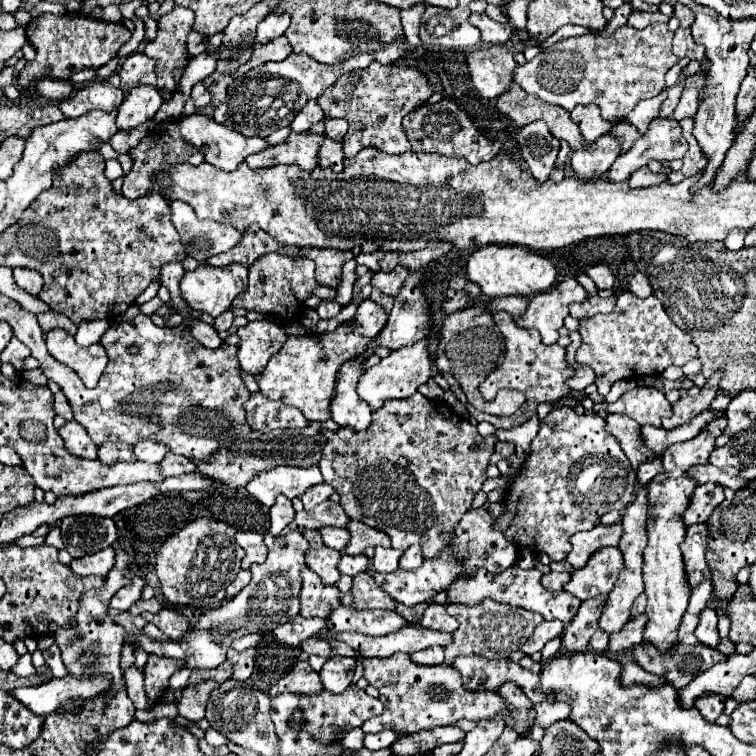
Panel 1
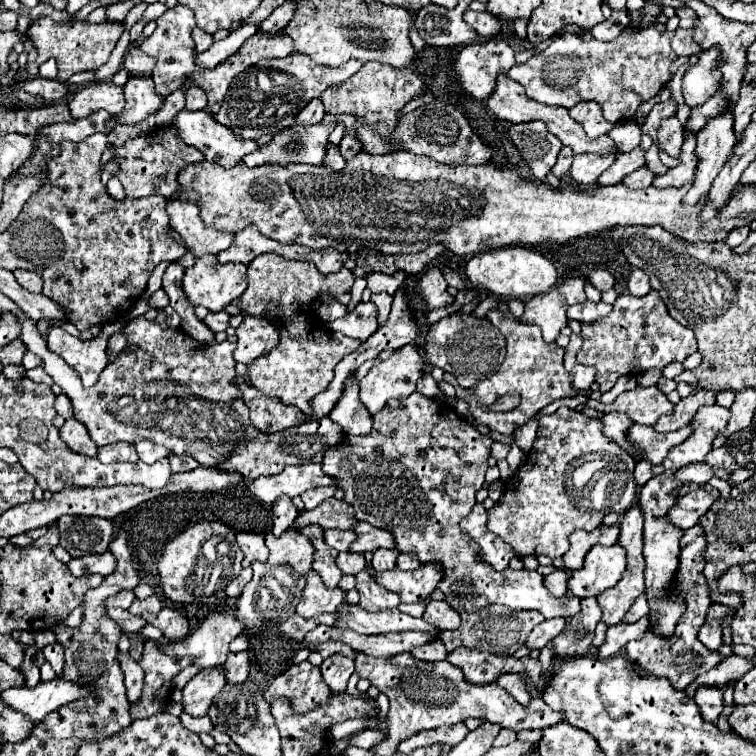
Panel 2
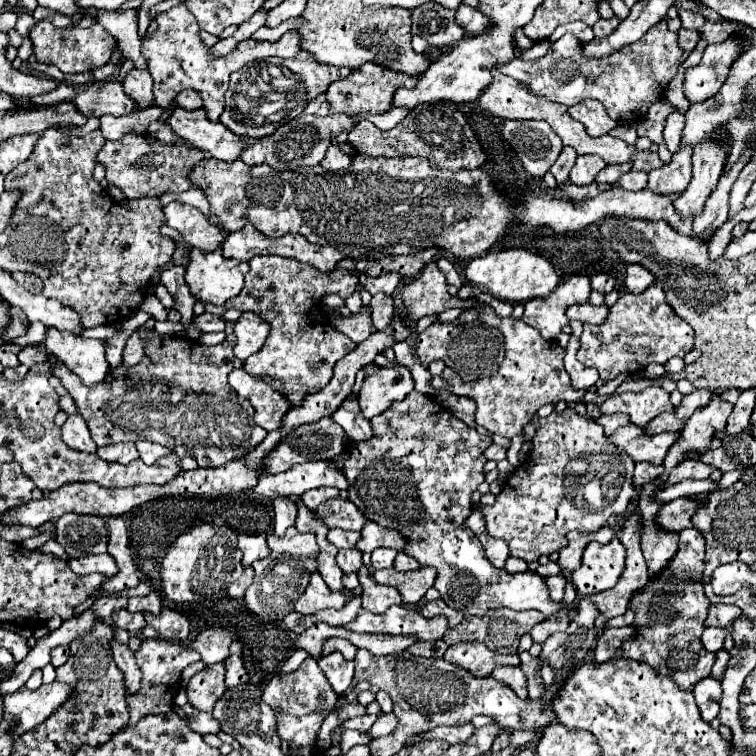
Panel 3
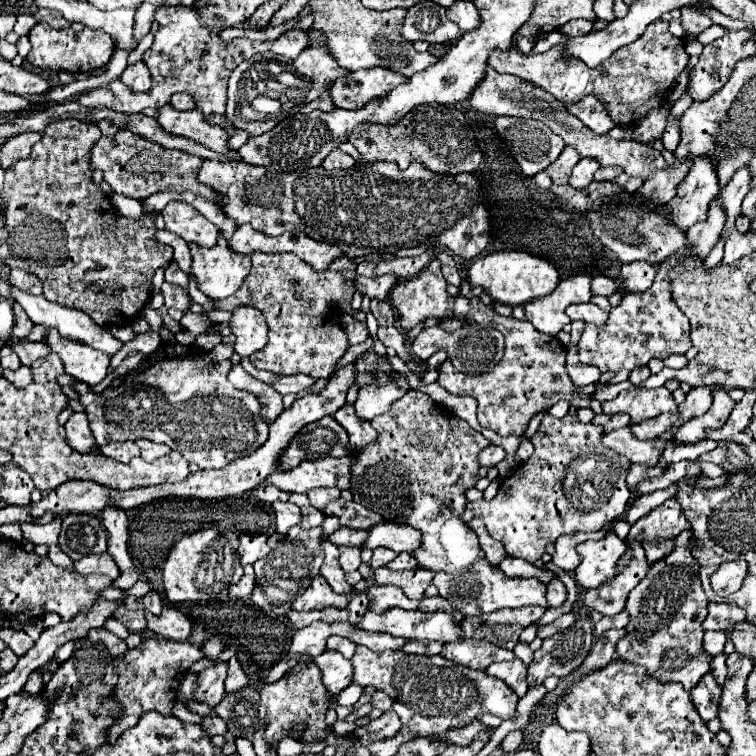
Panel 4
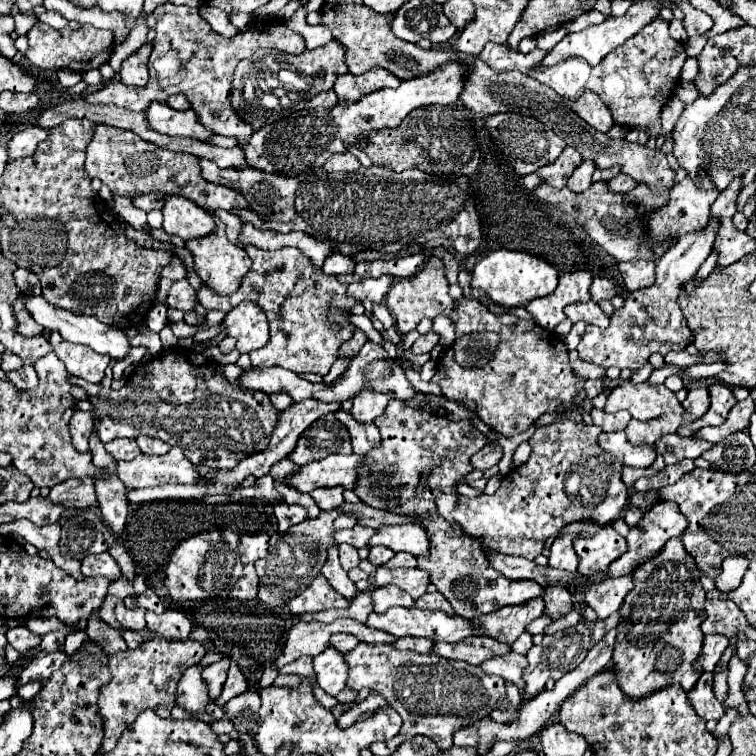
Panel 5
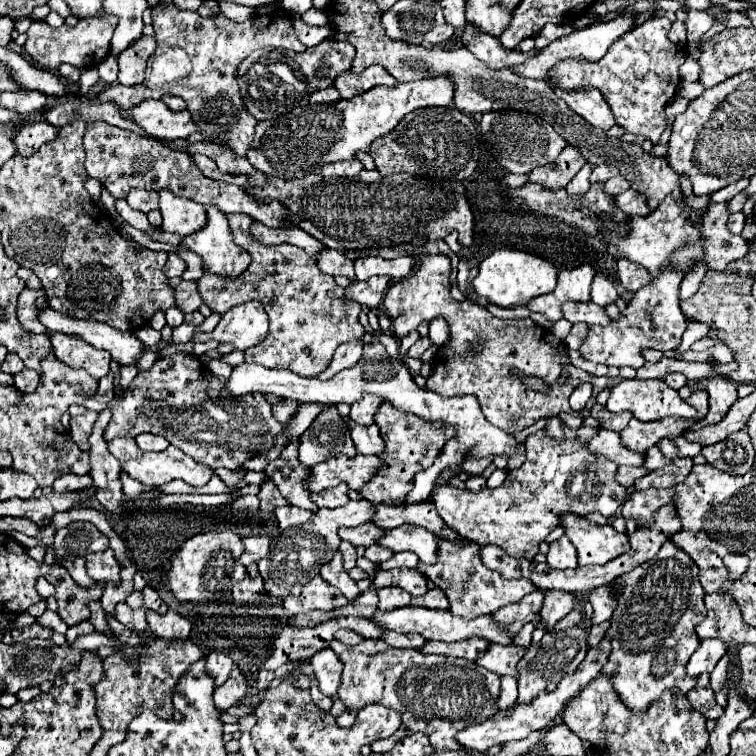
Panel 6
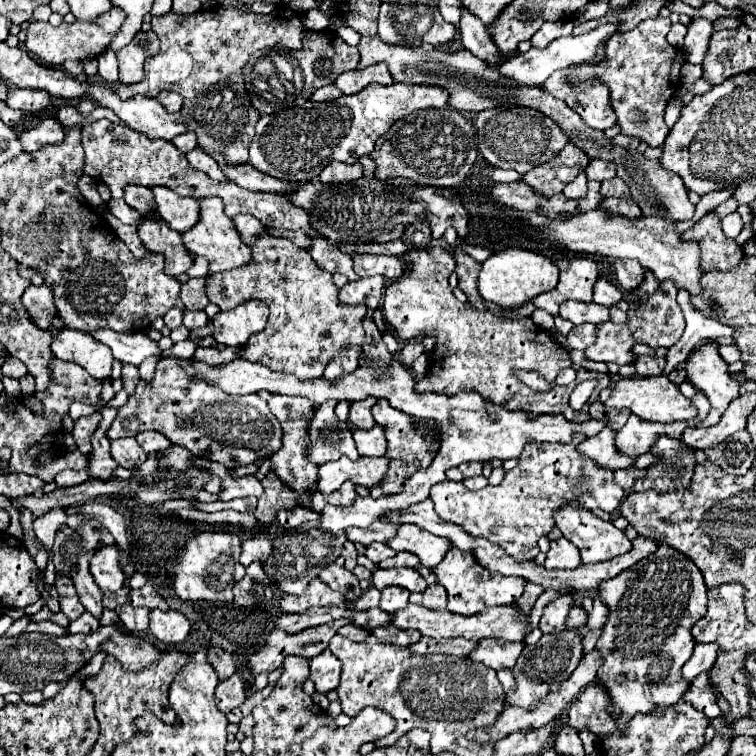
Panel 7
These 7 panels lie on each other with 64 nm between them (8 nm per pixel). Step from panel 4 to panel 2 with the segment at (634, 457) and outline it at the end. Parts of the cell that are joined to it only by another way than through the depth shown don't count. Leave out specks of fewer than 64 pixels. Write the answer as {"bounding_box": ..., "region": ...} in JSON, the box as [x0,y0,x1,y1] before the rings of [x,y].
{"bounding_box":[630,424,692,464],"region":[[[634,424],[630,428],[630,442],[644,452],[644,458],[652,464],[662,464],[672,446],[682,444],[692,434],[692,426],[684,426],[674,432],[656,432],[652,426]]]}

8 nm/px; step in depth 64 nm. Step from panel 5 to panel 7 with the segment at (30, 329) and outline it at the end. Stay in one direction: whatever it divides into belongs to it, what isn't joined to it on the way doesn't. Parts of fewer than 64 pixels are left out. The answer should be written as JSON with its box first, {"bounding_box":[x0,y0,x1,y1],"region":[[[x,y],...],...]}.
{"bounding_box":[22,284,56,330],"region":[[[46,284],[42,286],[28,286],[22,294],[22,306],[26,308],[30,320],[40,326],[40,330],[48,330],[48,318],[56,314],[52,290]]]}

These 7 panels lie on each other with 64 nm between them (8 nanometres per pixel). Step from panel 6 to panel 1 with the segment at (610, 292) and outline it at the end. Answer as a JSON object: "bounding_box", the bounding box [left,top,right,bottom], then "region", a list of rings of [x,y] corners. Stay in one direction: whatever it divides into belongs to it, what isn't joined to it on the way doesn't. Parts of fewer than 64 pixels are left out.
{"bounding_box":[586,264,614,288],"region":[[[600,264],[600,266],[588,266],[586,274],[594,280],[596,288],[612,288],[614,286],[614,274],[604,264]]]}

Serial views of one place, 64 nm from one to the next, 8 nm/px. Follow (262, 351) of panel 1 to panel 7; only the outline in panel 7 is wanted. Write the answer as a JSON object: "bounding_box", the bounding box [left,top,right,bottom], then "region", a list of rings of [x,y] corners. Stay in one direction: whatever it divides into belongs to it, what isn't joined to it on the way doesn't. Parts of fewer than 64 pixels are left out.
{"bounding_box":[212,300,268,348],"region":[[[248,300],[232,310],[218,312],[212,318],[214,340],[224,346],[242,348],[252,334],[264,330],[268,320],[268,308],[260,300]]]}

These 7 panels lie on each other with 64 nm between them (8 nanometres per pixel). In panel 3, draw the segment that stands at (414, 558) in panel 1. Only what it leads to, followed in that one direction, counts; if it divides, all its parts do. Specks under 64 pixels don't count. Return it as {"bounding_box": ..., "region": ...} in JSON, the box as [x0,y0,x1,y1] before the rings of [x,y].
{"bounding_box":[394,552,420,570],"region":[[[398,552],[396,562],[394,562],[394,568],[396,570],[416,570],[416,568],[420,568],[420,564],[412,556],[408,556],[404,552]]]}

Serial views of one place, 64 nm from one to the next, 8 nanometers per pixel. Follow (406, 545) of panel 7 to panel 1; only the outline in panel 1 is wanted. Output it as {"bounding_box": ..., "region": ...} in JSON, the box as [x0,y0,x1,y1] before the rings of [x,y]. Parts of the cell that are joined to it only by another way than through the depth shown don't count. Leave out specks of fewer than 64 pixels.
{"bounding_box":[344,520,390,554],"region":[[[350,520],[346,524],[346,530],[350,532],[350,542],[348,546],[344,548],[344,554],[364,554],[366,548],[374,548],[374,546],[384,546],[388,548],[390,546],[390,538],[388,534],[376,530],[376,528],[370,528],[370,526],[364,526],[362,522],[356,522],[356,520]]]}

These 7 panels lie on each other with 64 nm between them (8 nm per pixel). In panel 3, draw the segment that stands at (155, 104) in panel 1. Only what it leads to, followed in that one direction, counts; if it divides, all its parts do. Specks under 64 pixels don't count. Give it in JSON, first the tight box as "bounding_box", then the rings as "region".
{"bounding_box":[124,70,154,110],"region":[[[132,70],[124,78],[124,92],[134,100],[136,110],[144,110],[148,106],[154,106],[154,94],[152,94],[152,76],[146,70]]]}

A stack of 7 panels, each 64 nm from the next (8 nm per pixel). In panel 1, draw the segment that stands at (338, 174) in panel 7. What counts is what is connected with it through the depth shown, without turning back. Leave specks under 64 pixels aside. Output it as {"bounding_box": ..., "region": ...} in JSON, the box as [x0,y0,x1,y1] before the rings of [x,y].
{"bounding_box":[318,136,344,170],"region":[[[326,136],[324,144],[320,146],[320,152],[318,152],[318,166],[332,168],[332,170],[342,170],[342,158],[344,158],[342,142]]]}

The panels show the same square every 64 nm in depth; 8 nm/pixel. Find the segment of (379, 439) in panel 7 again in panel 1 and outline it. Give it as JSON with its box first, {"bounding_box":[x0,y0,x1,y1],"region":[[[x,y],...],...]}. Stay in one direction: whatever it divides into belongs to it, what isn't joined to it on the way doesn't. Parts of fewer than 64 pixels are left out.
{"bounding_box":[330,358,372,432],"region":[[[356,358],[340,366],[336,376],[336,394],[330,404],[332,420],[338,426],[350,426],[356,432],[366,430],[372,422],[370,406],[356,392],[356,384],[362,370],[364,370],[364,360]]]}

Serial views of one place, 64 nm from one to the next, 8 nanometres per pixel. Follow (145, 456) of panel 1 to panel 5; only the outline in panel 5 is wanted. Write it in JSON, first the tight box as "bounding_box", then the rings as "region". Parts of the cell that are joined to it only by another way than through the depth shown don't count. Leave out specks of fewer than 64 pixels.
{"bounding_box":[136,436,170,456],"region":[[[138,436],[136,438],[142,454],[148,454],[148,456],[162,456],[170,450],[170,446],[166,442],[160,442],[158,438],[148,438],[148,436]]]}

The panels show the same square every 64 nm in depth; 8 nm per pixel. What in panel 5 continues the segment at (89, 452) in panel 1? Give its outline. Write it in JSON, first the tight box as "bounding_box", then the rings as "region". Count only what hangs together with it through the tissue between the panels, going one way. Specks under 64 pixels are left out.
{"bounding_box":[70,410,92,452],"region":[[[76,410],[74,416],[70,418],[70,436],[72,444],[80,452],[88,452],[88,438],[92,434],[92,414],[90,412],[80,412]]]}

